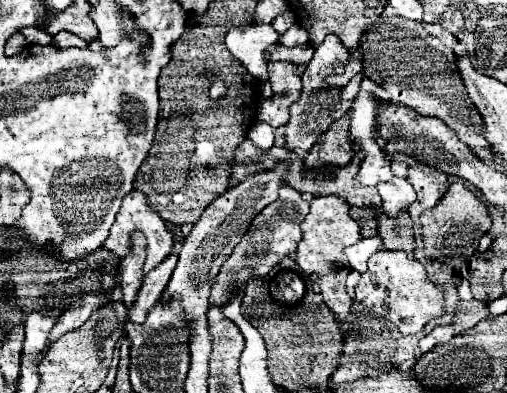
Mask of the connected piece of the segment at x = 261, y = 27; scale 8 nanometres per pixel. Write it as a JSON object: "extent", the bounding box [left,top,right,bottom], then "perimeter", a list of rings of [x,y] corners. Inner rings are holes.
{"extent":[225,24,278,82],"perimeter":[[[250,24],[246,27],[232,27],[225,37],[230,54],[242,62],[242,66],[260,82],[268,80],[264,50],[278,42],[278,34],[270,24]]]}

